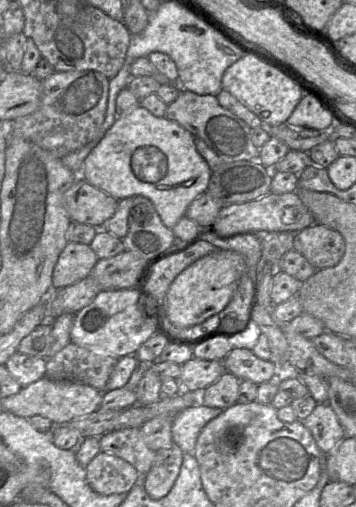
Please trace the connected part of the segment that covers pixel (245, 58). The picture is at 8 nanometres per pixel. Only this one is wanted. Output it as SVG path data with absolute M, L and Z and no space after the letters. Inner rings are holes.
M243 55L229 66L223 74L221 84L222 89L257 115L265 127L286 123L303 97L300 88L291 79L253 55Z

